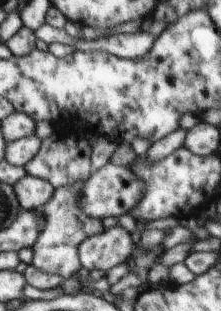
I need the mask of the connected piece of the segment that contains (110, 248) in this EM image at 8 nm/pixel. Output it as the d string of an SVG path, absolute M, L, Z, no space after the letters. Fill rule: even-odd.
M123 226L104 228L99 234L86 238L78 246L80 263L92 270L109 270L126 262L137 244Z

